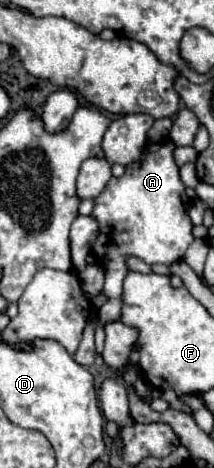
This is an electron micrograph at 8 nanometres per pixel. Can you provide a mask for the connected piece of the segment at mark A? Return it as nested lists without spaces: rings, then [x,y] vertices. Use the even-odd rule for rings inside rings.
[[[170,140],[148,144],[140,160],[126,166],[126,174],[122,178],[112,178],[106,190],[96,198],[92,216],[100,224],[100,236],[94,242],[92,252],[104,264],[106,284],[102,292],[110,298],[98,312],[102,324],[120,320],[122,280],[128,272],[124,266],[126,254],[138,256],[146,264],[174,264],[184,258],[186,248],[194,240],[194,224],[188,216],[188,204],[184,204],[182,200],[186,192],[178,176],[178,166],[174,162],[172,150],[174,142]]]

